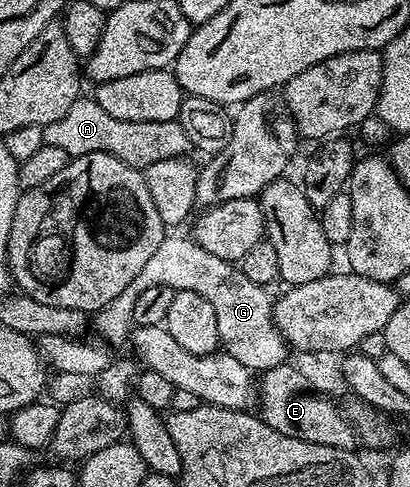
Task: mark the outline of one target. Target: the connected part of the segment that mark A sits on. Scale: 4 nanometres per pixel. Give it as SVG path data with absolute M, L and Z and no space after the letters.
M92 96L76 98L62 120L54 120L54 124L46 124L42 129L44 145L62 148L69 159L86 156L90 152L106 152L122 160L122 164L130 164L134 169L143 171L158 160L183 158L193 149L190 136L186 136L179 120L117 120L110 116L110 112L104 111L102 104L98 104Z

